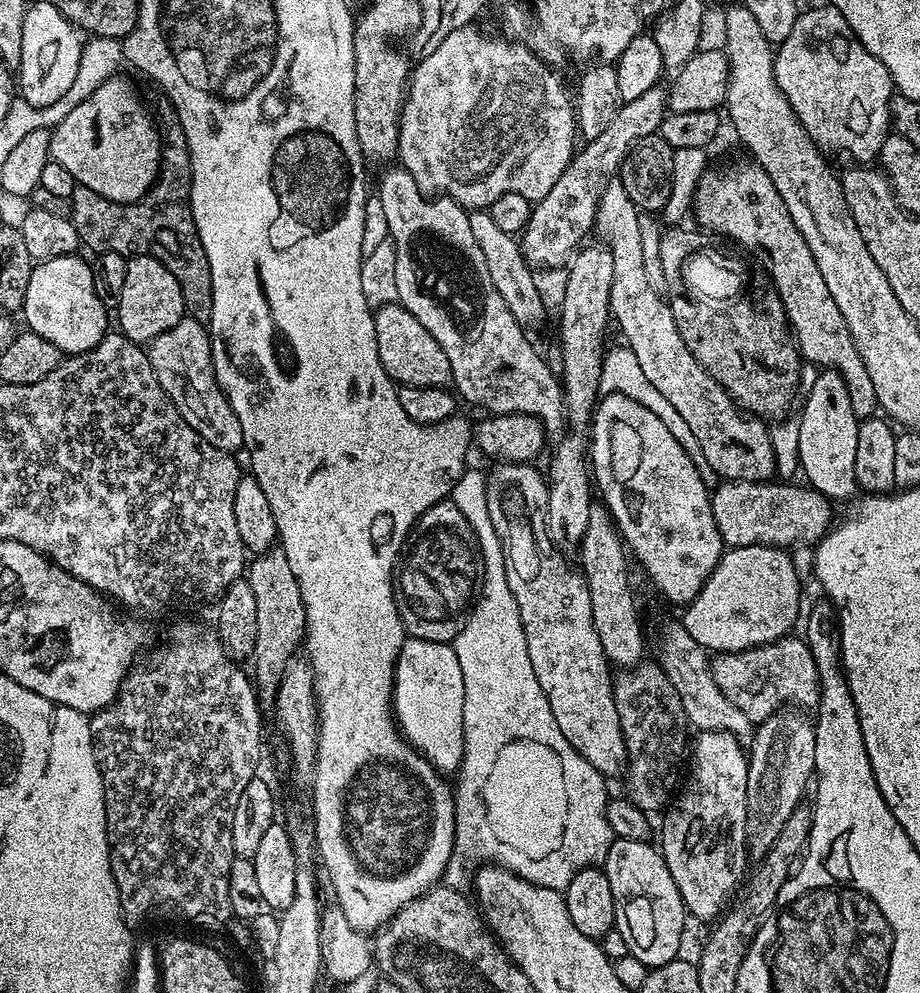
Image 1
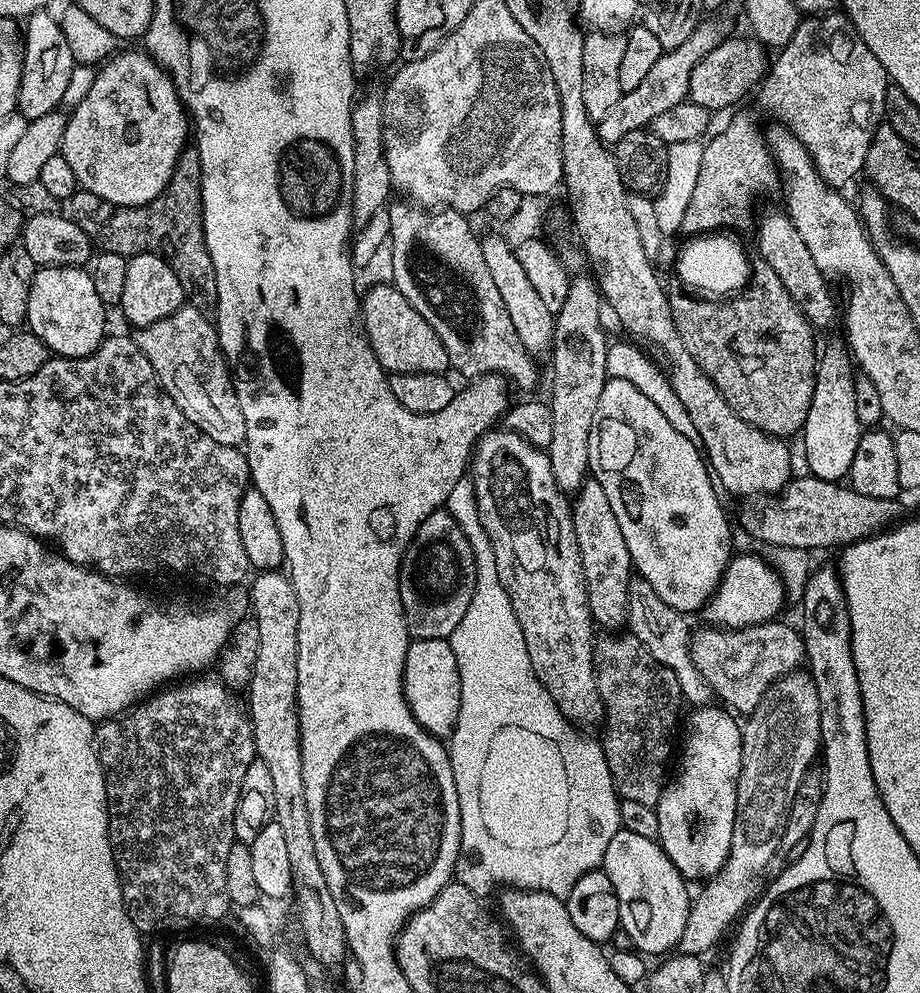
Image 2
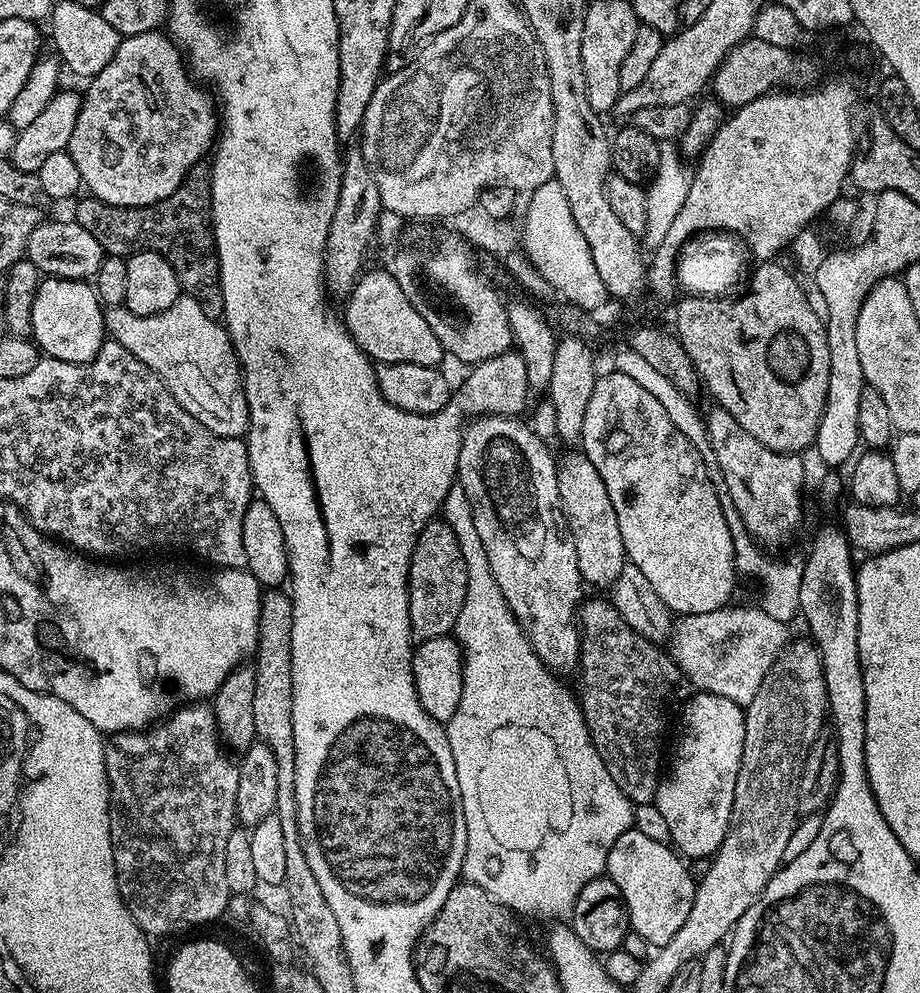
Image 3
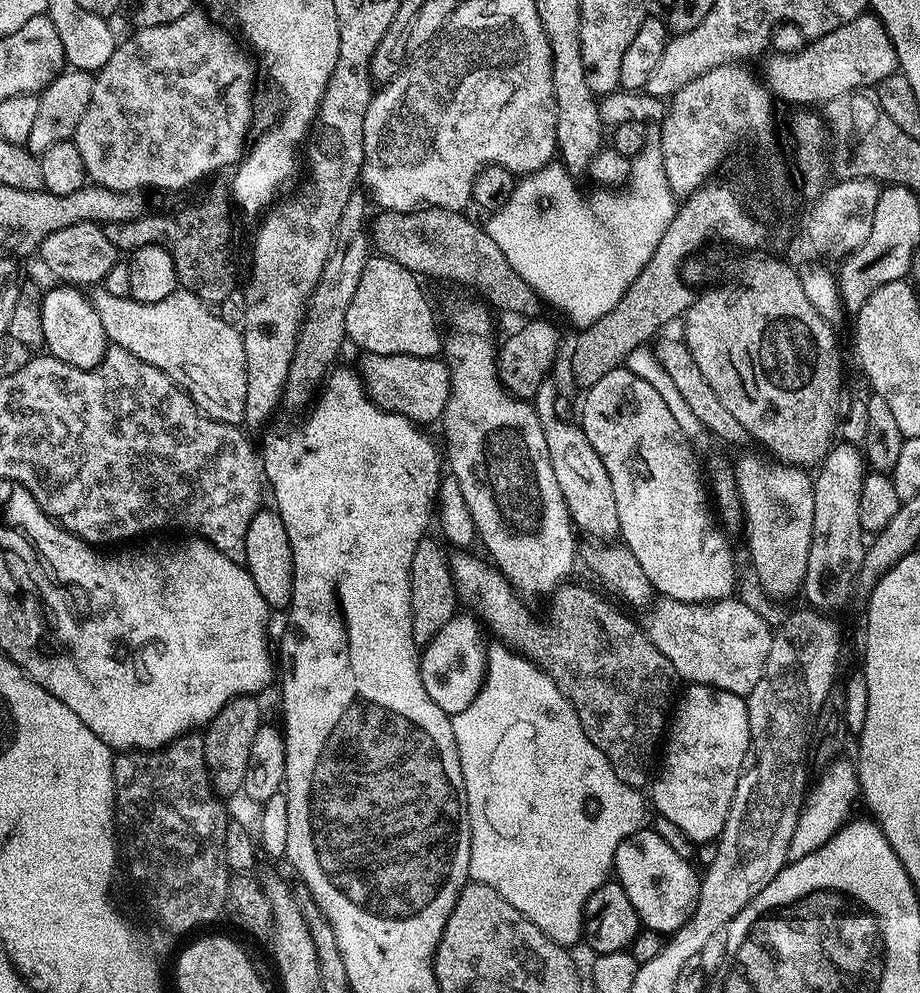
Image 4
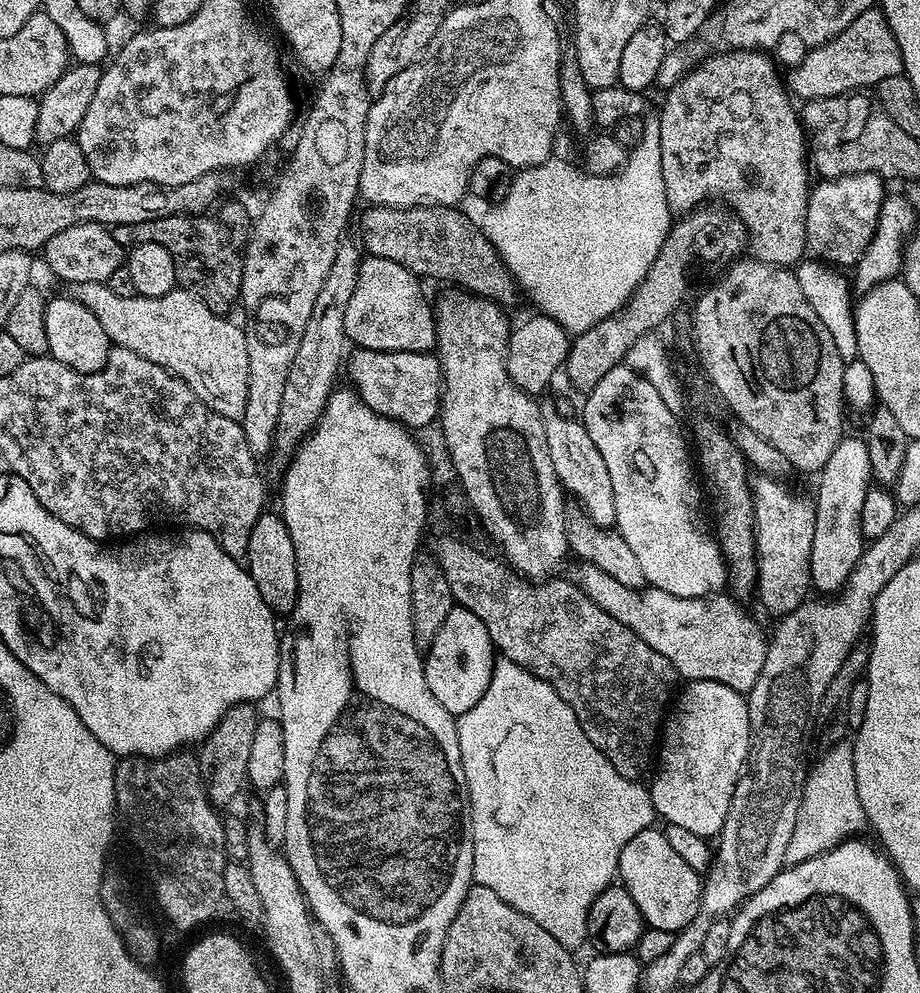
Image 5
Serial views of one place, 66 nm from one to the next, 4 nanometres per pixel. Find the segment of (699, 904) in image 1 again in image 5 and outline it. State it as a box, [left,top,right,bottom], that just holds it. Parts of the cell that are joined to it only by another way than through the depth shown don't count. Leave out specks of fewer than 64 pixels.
[650,680,752,838]

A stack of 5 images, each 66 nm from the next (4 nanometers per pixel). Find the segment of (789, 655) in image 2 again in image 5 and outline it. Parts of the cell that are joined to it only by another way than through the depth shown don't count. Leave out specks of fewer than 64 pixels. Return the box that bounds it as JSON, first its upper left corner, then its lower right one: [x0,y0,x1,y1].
[570,562,768,694]

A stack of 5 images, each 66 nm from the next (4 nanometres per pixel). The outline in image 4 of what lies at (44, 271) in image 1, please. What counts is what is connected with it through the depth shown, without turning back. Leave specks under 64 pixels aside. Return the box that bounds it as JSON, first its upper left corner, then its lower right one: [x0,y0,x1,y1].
[42,286,110,368]

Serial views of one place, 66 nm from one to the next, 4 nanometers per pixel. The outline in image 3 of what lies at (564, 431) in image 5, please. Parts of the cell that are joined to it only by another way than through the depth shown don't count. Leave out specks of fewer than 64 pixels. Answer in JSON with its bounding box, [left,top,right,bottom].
[558,450,626,589]

